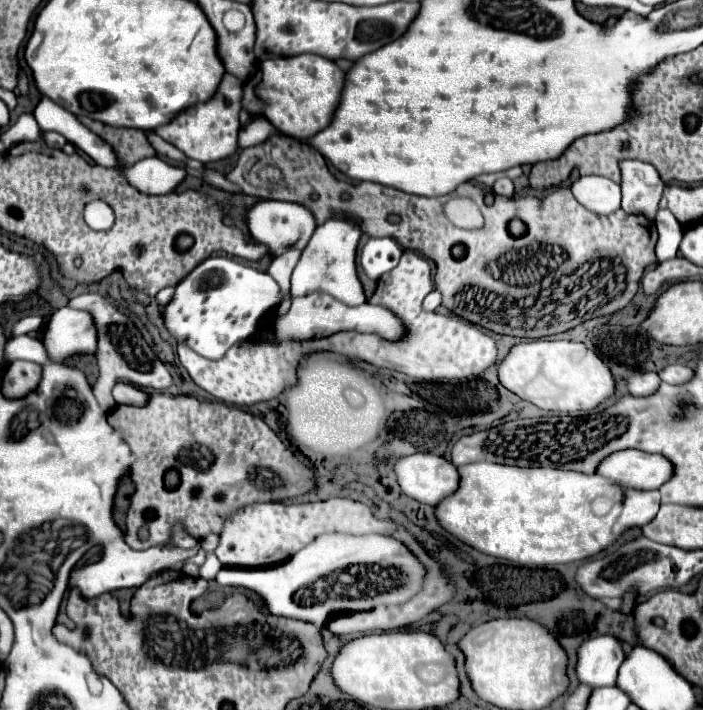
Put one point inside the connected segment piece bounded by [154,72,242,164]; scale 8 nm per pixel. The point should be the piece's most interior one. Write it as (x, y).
(207, 131)

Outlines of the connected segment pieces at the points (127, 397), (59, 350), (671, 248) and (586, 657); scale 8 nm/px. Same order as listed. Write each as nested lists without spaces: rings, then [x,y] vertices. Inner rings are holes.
[[[118,382],[112,390],[112,396],[116,400],[116,404],[132,404],[132,406],[144,406],[148,402],[148,394],[130,386],[130,384],[122,384]]]
[[[68,306],[56,310],[44,328],[42,342],[52,362],[64,362],[76,354],[94,354],[96,328],[92,316]]]
[[[658,210],[658,216],[654,220],[658,228],[658,244],[656,244],[656,258],[658,262],[670,260],[678,252],[678,244],[682,240],[682,224],[672,216],[670,210]]]
[[[596,636],[578,646],[576,676],[580,684],[590,688],[612,686],[616,682],[618,668],[624,660],[620,640],[614,636]]]

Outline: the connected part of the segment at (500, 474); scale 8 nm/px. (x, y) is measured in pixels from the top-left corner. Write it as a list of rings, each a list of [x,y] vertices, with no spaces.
[[[476,462],[458,466],[460,486],[448,498],[436,504],[438,524],[466,546],[502,560],[510,560],[514,566],[546,568],[554,564],[570,564],[598,554],[608,548],[624,530],[648,524],[660,506],[658,490],[622,490],[610,484],[606,478],[580,472],[564,472],[558,468],[518,468],[492,462]]]

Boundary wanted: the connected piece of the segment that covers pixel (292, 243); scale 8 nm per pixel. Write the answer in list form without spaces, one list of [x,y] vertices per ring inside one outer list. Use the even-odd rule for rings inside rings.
[[[262,200],[262,202],[256,202],[248,210],[248,230],[250,230],[250,236],[256,242],[264,244],[272,256],[280,256],[280,254],[284,254],[286,250],[292,250],[292,248],[304,250],[312,232],[316,230],[316,222],[314,222],[312,212],[304,206],[300,206],[300,204]]]

